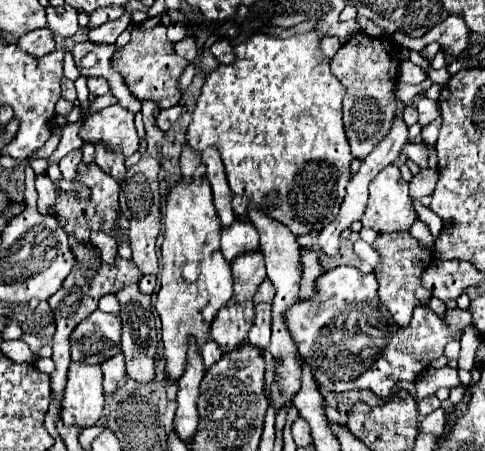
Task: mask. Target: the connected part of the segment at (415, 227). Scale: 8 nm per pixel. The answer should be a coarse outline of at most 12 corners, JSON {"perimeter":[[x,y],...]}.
{"perimeter":[[416,219],[410,235],[426,247],[434,247],[428,227]]}

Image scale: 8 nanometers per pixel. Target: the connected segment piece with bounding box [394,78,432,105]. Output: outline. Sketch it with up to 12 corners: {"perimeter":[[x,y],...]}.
{"perimeter":[[430,78],[420,85],[398,83],[396,101],[408,105],[418,93],[432,85]]}

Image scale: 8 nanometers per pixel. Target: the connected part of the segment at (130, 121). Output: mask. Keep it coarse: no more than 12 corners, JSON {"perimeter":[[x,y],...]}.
{"perimeter":[[104,107],[80,125],[84,143],[104,143],[130,157],[138,151],[134,113]]}

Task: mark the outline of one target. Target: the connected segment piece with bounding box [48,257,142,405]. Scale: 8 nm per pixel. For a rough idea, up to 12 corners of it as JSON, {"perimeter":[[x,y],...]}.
{"perimeter":[[116,259],[92,275],[80,263],[48,299],[56,335],[50,375],[62,405],[70,365],[70,335],[98,305],[142,279],[140,269]]}

